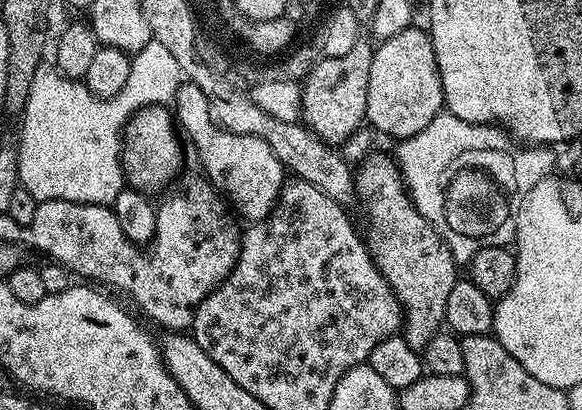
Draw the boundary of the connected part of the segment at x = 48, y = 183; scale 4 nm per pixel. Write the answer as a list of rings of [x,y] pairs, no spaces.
[[[151,39],[143,50],[136,52],[131,59],[128,79],[124,87],[112,98],[102,99],[92,94],[83,81],[68,79],[50,62],[38,64],[28,92],[28,102],[20,114],[20,142],[18,149],[19,185],[39,203],[48,200],[80,202],[86,205],[112,206],[116,195],[126,186],[122,173],[122,133],[130,117],[148,105],[173,103],[175,92],[182,83],[179,63],[169,53],[165,45]]]

